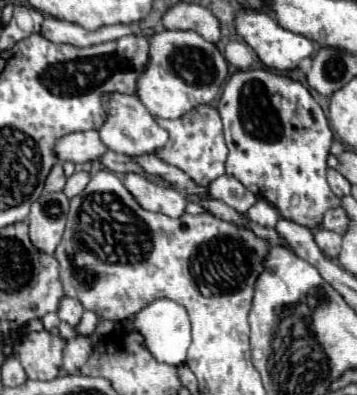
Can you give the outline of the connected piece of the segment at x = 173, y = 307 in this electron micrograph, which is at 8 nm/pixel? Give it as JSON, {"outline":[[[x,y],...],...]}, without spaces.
{"outline":[[[156,299],[150,305],[146,305],[144,309],[140,309],[140,313],[136,313],[132,317],[132,331],[140,333],[144,337],[144,345],[148,347],[148,351],[152,353],[152,357],[160,363],[168,363],[168,365],[182,365],[186,361],[186,349],[190,345],[190,321],[188,321],[188,313],[182,305],[170,301],[170,299]]]}

